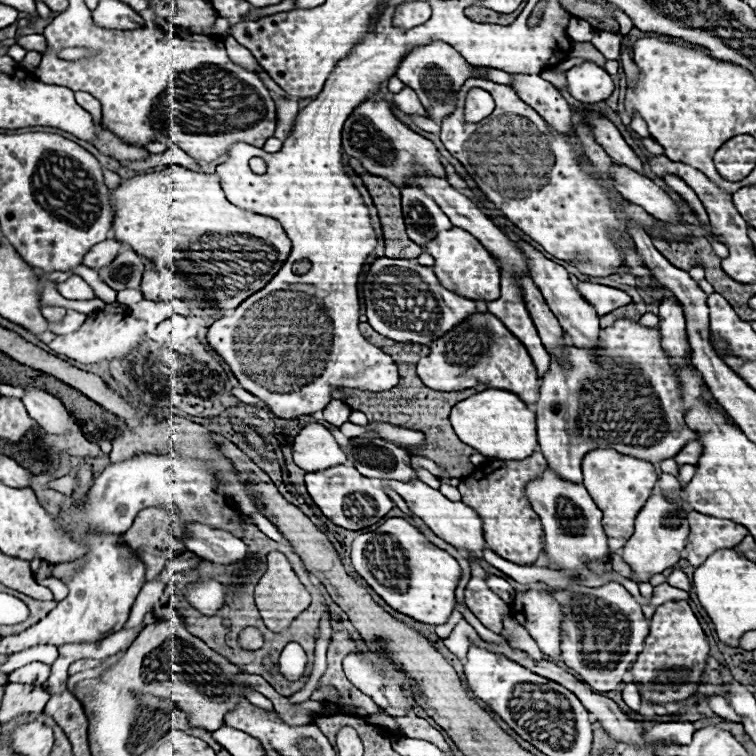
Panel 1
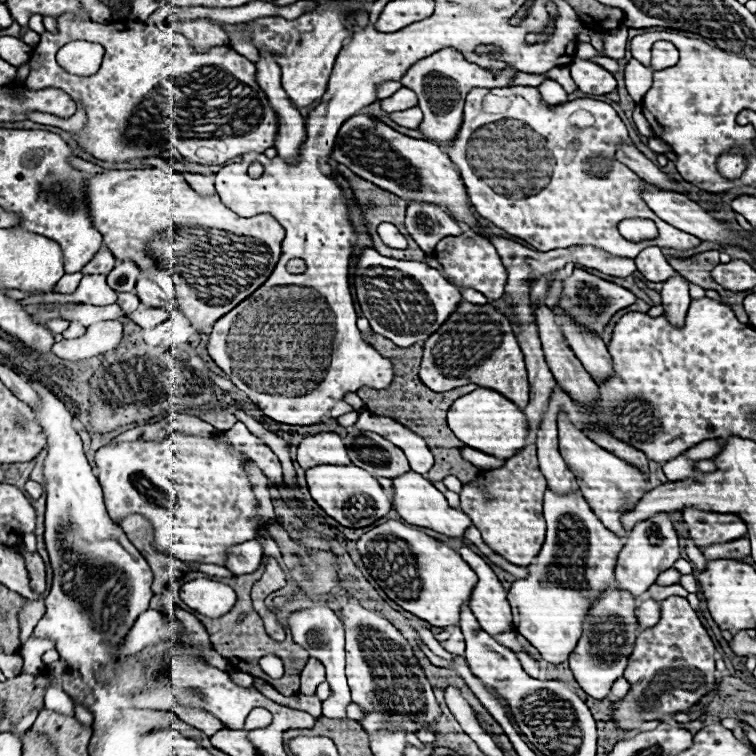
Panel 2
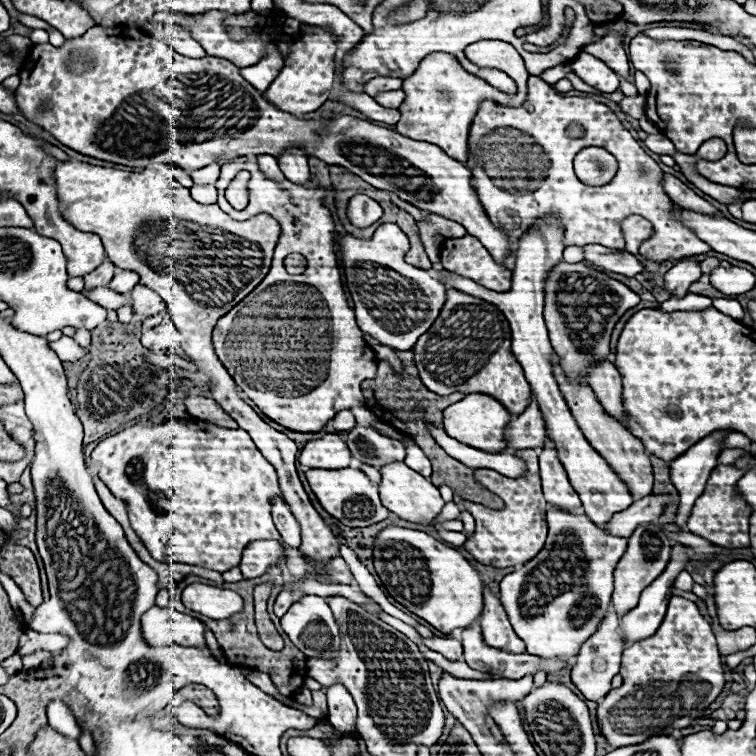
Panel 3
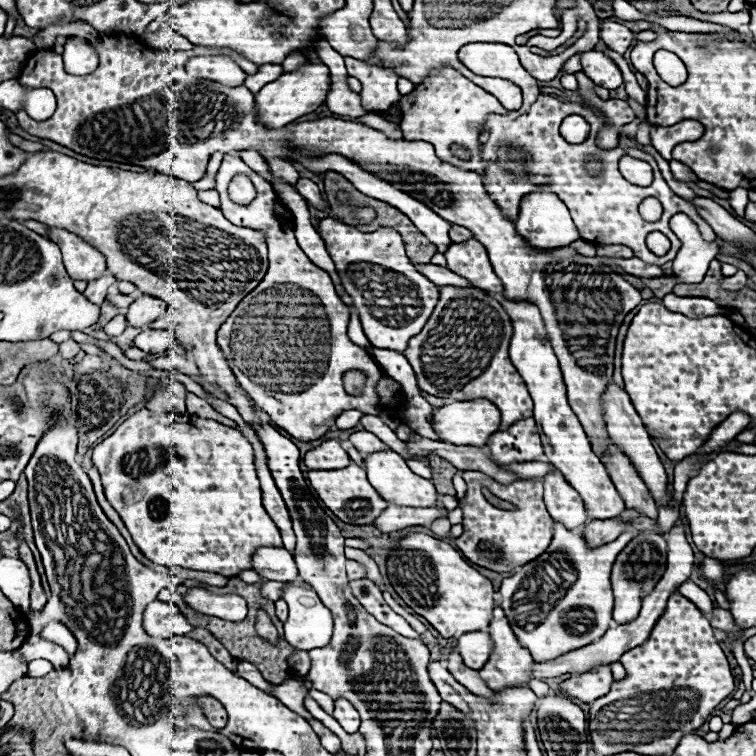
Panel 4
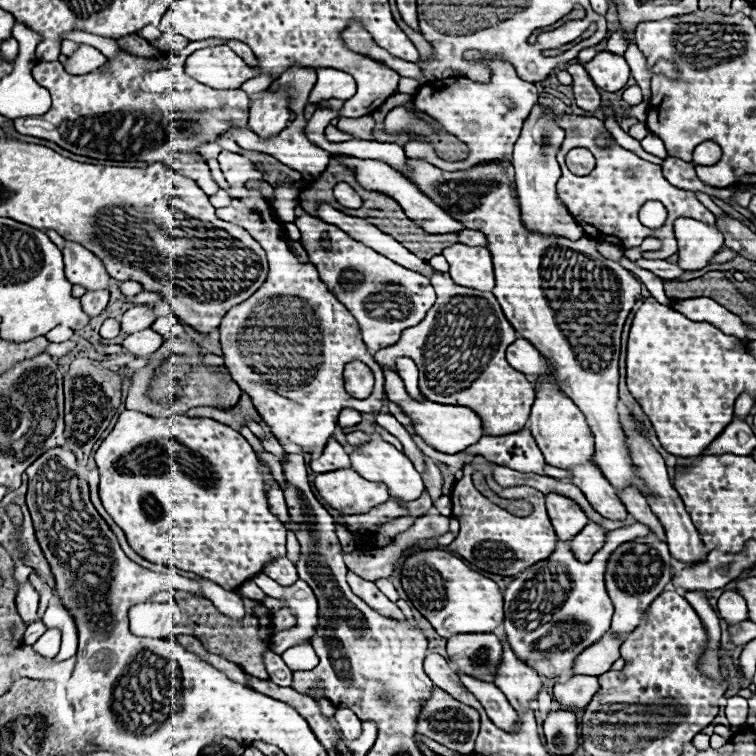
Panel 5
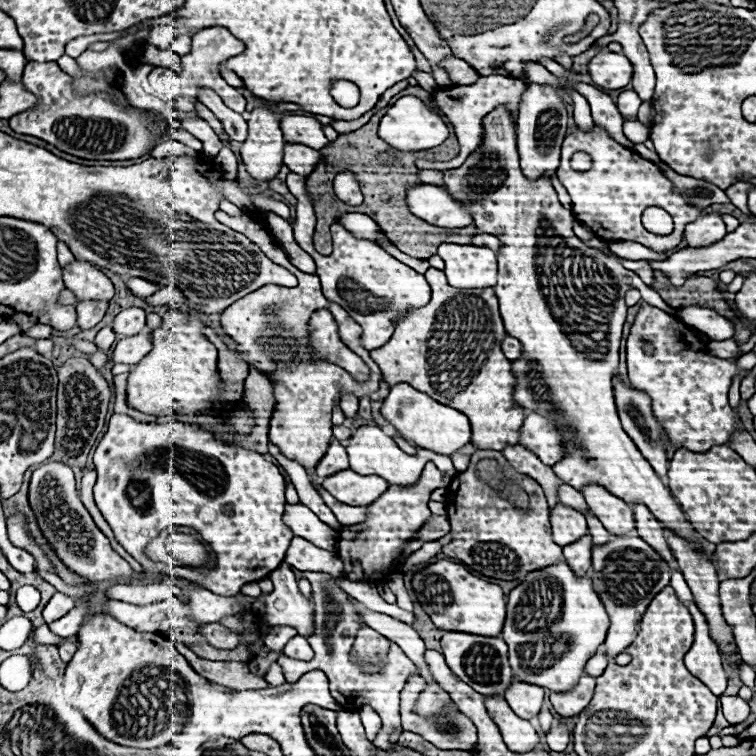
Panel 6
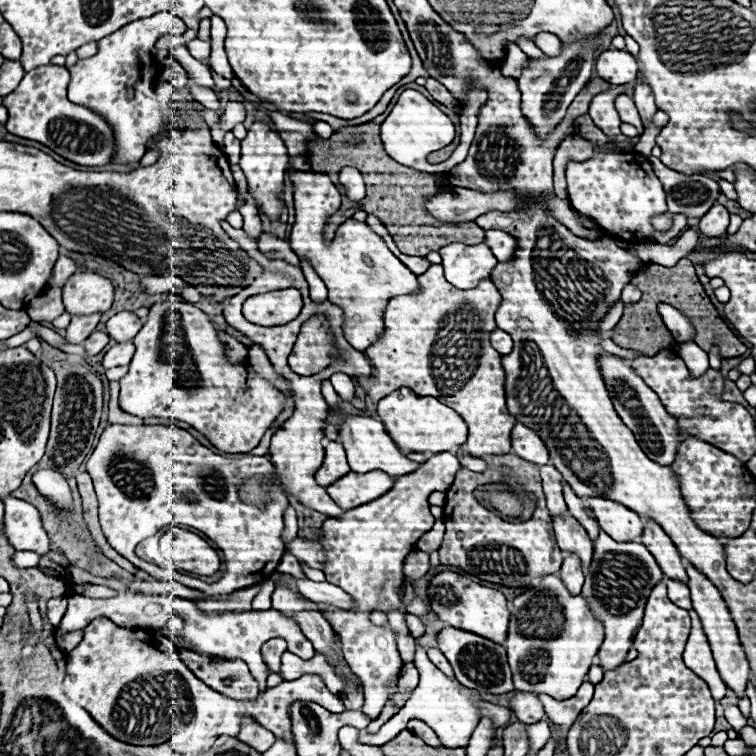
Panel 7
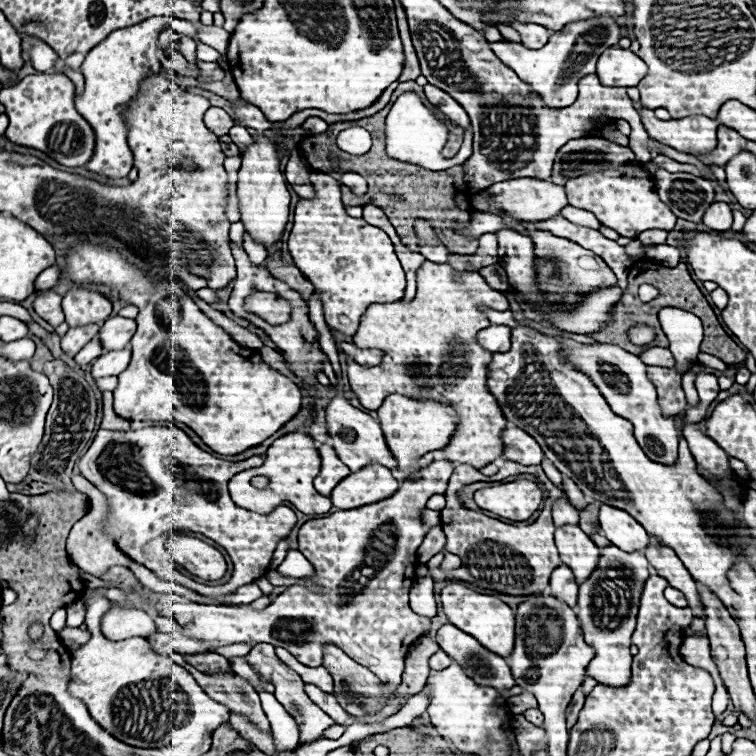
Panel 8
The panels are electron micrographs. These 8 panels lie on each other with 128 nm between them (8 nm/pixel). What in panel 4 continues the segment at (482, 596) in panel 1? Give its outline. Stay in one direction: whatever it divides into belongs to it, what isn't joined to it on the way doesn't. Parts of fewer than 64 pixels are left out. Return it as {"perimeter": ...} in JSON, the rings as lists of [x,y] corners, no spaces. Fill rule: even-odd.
{"perimeter":[[[440,517],[432,523],[430,529],[441,539],[443,539],[449,538],[449,531],[451,529],[451,526],[452,525],[449,522],[448,518]],[[494,608],[494,618],[488,628],[496,648],[488,664],[480,670],[480,676],[492,690],[498,692],[504,688],[528,686],[532,680],[534,660],[530,652],[518,644],[502,608]]]}

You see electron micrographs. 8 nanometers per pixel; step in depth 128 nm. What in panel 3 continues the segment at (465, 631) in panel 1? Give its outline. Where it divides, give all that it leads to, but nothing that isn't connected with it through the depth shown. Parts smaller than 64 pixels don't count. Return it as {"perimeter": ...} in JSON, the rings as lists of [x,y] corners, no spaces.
{"perimeter":[[[448,636],[448,638],[422,638],[422,642],[434,650],[434,652],[440,652],[444,658],[456,662],[456,660],[462,660],[462,644]]]}

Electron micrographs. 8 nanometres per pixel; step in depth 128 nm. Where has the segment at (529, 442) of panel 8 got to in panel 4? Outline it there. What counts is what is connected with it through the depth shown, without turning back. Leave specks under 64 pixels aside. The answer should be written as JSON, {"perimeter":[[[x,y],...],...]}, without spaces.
{"perimeter":[[[492,294],[510,314],[514,324],[514,336],[510,342],[510,360],[524,378],[530,396],[533,400],[533,418],[538,426],[541,441],[544,442],[544,454],[552,466],[556,466],[566,482],[582,496],[588,512],[594,520],[608,520],[620,516],[620,512],[626,510],[622,498],[618,496],[604,464],[598,460],[598,456],[592,452],[588,436],[582,430],[582,424],[578,416],[572,412],[568,398],[566,398],[566,386],[562,380],[562,372],[558,366],[558,360],[546,340],[546,330],[540,318],[538,308],[532,302],[512,302],[506,300],[502,294]]]}

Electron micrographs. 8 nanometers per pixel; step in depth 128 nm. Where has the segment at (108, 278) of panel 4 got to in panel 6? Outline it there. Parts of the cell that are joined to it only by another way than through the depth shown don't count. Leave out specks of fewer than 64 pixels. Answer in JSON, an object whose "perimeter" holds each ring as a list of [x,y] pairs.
{"perimeter":[[[94,300],[76,304],[76,314],[78,314],[76,324],[78,324],[78,328],[88,330],[88,328],[96,326],[102,320],[102,316],[106,314],[106,308],[108,308],[108,302],[94,302]]]}

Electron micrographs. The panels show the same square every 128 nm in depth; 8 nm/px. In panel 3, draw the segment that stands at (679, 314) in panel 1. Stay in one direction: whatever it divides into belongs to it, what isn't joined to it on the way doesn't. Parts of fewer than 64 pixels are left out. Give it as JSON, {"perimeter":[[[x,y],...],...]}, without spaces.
{"perimeter":[[[688,256],[688,258],[682,258],[676,266],[672,266],[666,272],[666,284],[664,286],[672,296],[684,296],[688,292],[688,286],[692,282],[696,282],[700,276],[702,276],[700,260]]]}

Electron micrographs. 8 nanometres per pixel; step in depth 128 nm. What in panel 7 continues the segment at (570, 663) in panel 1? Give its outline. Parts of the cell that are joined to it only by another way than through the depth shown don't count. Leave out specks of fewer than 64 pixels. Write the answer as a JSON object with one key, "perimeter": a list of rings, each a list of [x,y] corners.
{"perimeter":[[[584,682],[584,684],[580,686],[578,694],[572,696],[570,700],[558,702],[558,700],[552,700],[550,696],[546,696],[546,694],[540,694],[539,699],[540,702],[542,702],[542,706],[544,706],[546,716],[550,718],[550,722],[568,728],[568,726],[574,724],[574,720],[576,720],[576,716],[582,712],[582,708],[586,708],[586,706],[590,704],[592,692],[594,692],[594,686],[588,684],[588,682]]]}

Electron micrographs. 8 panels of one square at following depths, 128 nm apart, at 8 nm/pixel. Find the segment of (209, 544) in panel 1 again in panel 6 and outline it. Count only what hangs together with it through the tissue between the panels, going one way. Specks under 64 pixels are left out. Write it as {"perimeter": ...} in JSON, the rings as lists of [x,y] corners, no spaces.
{"perimeter":[[[280,564],[268,574],[274,582],[274,590],[266,596],[264,620],[272,624],[288,624],[298,630],[300,636],[312,636],[314,632],[314,604],[298,590],[298,582],[288,564]]]}

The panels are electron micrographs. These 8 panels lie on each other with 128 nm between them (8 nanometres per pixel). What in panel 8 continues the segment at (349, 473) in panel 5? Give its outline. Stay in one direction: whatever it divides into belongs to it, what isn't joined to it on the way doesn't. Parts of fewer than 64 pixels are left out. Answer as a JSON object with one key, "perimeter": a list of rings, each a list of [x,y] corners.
{"perimeter":[[[368,464],[364,470],[348,474],[332,490],[332,504],[340,510],[360,508],[386,500],[398,490],[398,480],[382,464]]]}

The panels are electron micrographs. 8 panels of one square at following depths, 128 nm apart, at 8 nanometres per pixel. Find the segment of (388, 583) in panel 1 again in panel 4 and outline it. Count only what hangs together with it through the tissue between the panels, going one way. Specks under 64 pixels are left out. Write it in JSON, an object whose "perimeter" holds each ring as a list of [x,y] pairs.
{"perimeter":[[[408,534],[390,548],[388,578],[400,598],[424,616],[444,638],[458,638],[464,632],[486,632],[494,610],[492,582],[474,570],[466,558],[448,542],[428,534]]]}

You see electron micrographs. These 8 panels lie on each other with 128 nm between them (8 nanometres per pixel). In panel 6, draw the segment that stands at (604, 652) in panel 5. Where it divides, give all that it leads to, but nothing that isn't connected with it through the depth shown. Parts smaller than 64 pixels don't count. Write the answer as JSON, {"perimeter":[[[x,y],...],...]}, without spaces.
{"perimeter":[[[596,652],[590,660],[588,660],[588,664],[586,664],[586,674],[588,676],[600,676],[600,672],[604,672],[604,668],[608,666],[608,660],[610,658],[606,658],[606,654],[604,652]]]}

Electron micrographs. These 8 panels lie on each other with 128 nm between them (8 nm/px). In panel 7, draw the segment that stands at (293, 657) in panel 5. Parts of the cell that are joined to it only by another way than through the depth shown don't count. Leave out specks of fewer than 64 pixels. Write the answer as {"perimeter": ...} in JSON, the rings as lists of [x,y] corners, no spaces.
{"perimeter":[[[188,600],[188,608],[184,608],[184,612],[180,612],[180,618],[184,620],[184,628],[180,630],[180,638],[188,644],[194,646],[194,652],[198,654],[210,654],[210,656],[218,656],[218,658],[240,658],[247,663],[252,676],[259,685],[260,692],[267,689],[266,679],[269,674],[266,664],[261,661],[261,646],[270,640],[280,636],[282,640],[286,640],[288,650],[296,656],[300,656],[302,660],[310,660],[314,656],[314,648],[310,644],[310,640],[300,632],[300,626],[284,616],[282,612],[276,612],[274,608],[270,610],[250,610],[250,612],[220,612],[220,614],[206,614],[202,612],[194,600]]]}

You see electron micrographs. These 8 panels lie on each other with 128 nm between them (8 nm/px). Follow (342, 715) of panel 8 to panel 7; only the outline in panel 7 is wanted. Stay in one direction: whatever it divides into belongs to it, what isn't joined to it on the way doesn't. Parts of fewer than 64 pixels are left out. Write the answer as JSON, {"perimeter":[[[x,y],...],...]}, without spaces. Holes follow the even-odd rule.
{"perimeter":[[[106,617],[92,620],[84,628],[84,640],[68,652],[68,674],[62,680],[62,690],[63,687],[66,698],[82,706],[110,736],[120,742],[172,742],[174,750],[180,754],[202,754],[218,736],[236,736],[240,730],[240,716],[252,716],[258,724],[274,732],[274,736],[292,738],[288,716],[288,706],[292,702],[316,702],[334,714],[346,710],[343,701],[332,694],[318,676],[284,680],[250,702],[232,700],[196,680],[196,676],[192,676],[186,664],[178,658],[178,648],[172,646],[172,640],[164,634],[158,634],[156,646],[156,634],[150,636],[148,630],[120,628]],[[168,674],[172,674],[172,688],[170,682],[158,686],[158,680],[154,678]]]}

